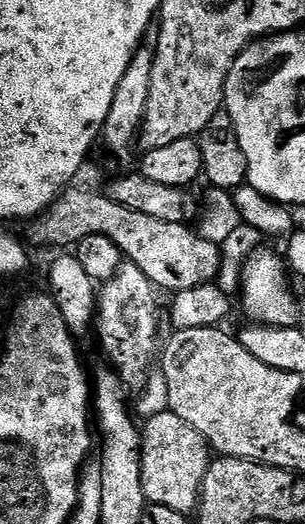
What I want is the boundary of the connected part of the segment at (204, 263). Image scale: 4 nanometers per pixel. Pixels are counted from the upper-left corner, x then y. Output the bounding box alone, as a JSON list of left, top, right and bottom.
[24,186,222,293]

